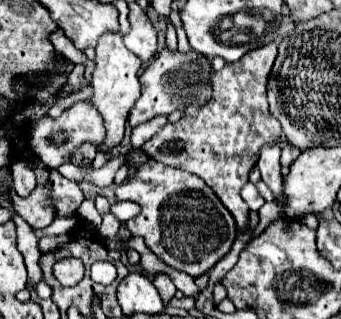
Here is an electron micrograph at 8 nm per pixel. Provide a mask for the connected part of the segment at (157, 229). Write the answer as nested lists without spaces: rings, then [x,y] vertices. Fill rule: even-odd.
[[[156,160],[140,166],[128,182],[116,186],[116,198],[134,200],[142,206],[142,212],[126,222],[132,236],[142,236],[158,258],[194,278],[224,258],[238,236],[234,216],[200,176]]]

